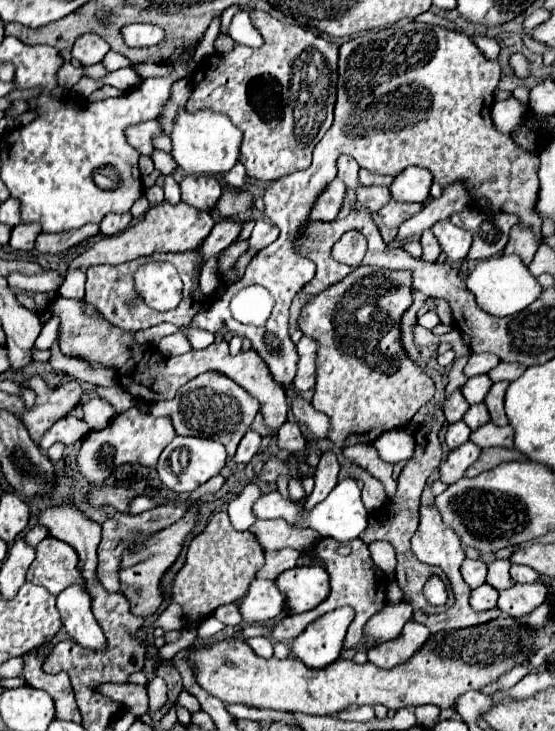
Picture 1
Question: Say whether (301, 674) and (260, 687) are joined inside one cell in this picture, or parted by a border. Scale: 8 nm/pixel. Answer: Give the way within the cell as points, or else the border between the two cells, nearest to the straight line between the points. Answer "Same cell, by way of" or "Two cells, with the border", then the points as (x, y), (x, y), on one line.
Same cell, by way of (292, 677)

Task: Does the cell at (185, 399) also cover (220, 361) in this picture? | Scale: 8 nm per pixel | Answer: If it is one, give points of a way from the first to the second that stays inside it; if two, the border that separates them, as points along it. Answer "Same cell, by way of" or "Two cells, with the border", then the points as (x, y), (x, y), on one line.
Two cells, with the border (166, 400), (174, 398), (184, 384), (193, 380), (196, 376), (209, 371), (220, 372), (220, 374), (228, 376), (228, 378), (244, 388), (246, 392)

